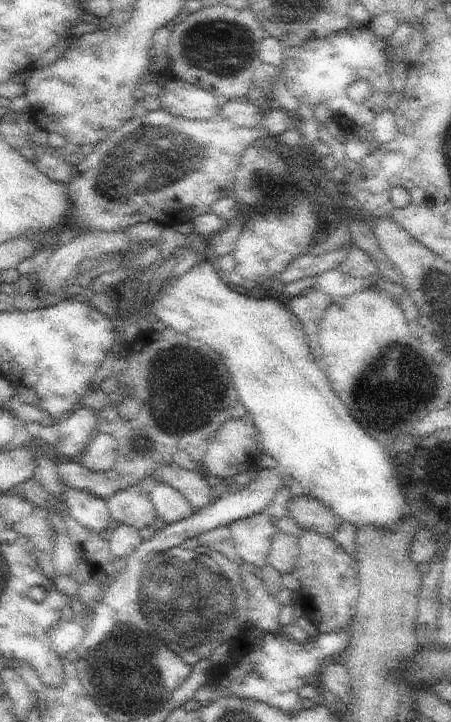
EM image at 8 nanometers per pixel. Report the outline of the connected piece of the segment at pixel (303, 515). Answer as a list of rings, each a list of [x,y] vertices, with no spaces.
[[[306,493],[295,496],[289,505],[292,518],[305,530],[332,537],[342,519],[326,504]]]

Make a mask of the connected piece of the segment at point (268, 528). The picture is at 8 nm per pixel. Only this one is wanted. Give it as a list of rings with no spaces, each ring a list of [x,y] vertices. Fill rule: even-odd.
[[[268,510],[233,522],[233,542],[244,562],[263,568],[272,548],[272,539],[279,531],[277,518]]]

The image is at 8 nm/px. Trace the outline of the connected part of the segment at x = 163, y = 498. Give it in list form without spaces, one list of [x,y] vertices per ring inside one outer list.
[[[168,483],[155,484],[149,492],[158,516],[158,525],[171,525],[195,513],[193,506]]]

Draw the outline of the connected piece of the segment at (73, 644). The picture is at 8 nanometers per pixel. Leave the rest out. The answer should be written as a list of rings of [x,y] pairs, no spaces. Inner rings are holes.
[[[70,615],[56,621],[50,629],[52,646],[59,657],[74,652],[86,636],[86,628]]]

